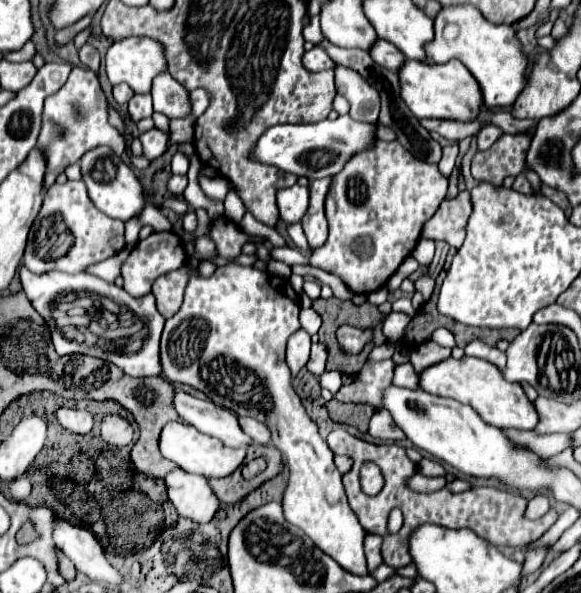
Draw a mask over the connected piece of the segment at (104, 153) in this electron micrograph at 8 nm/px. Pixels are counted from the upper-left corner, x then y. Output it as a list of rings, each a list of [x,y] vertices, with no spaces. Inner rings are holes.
[[[96,147],[90,149],[82,159],[82,179],[88,187],[88,195],[92,199],[92,203],[108,217],[112,219],[120,219],[120,221],[130,221],[134,217],[138,217],[146,205],[144,199],[144,191],[142,191],[142,183],[140,179],[134,175],[134,171],[120,159],[116,157],[110,147]]]

